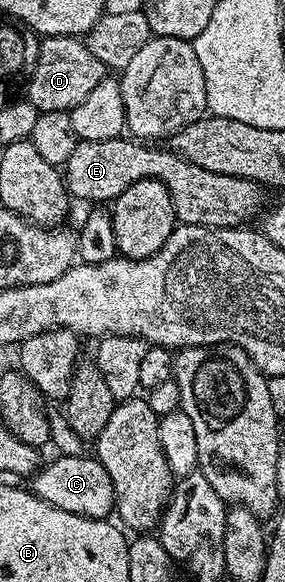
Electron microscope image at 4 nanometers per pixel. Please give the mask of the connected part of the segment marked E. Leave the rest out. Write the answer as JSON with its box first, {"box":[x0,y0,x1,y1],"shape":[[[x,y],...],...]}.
{"box":[62,136,266,229],"shape":[[[123,136],[101,141],[77,140],[74,155],[70,155],[68,164],[62,173],[69,194],[73,198],[81,197],[84,201],[96,201],[92,203],[104,203],[100,201],[111,203],[118,195],[122,195],[122,191],[126,191],[126,187],[130,187],[130,183],[138,183],[138,179],[143,177],[153,177],[161,181],[170,191],[170,199],[174,203],[177,222],[182,225],[205,225],[211,229],[234,229],[247,226],[256,216],[257,220],[265,212],[264,193],[266,194],[266,189],[258,182],[234,175],[218,175],[214,171],[206,171],[203,167],[194,167],[194,163],[182,159],[167,147],[150,149],[146,146],[149,144],[141,143],[139,140],[124,140]]]}

